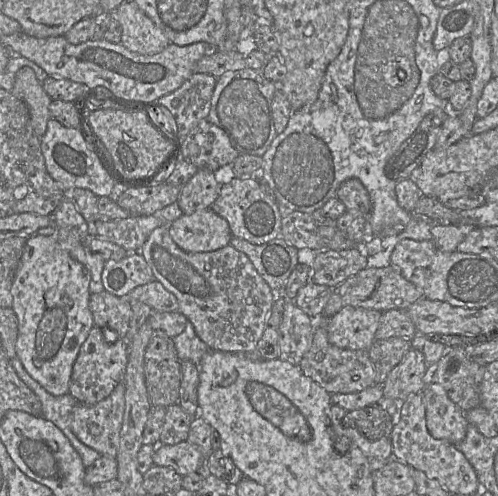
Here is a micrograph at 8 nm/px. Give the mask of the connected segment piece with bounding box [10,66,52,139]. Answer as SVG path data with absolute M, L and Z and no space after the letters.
M28 66L20 68L15 75L10 92L28 106L32 127L41 139L47 130L49 119L52 118L49 110L52 99L45 92L42 83L38 81L34 70Z

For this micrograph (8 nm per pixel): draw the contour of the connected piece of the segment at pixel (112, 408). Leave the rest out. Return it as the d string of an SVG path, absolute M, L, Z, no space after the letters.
M121 381L101 401L93 405L78 403L72 409L72 432L100 455L116 458L125 407L124 393L125 385Z

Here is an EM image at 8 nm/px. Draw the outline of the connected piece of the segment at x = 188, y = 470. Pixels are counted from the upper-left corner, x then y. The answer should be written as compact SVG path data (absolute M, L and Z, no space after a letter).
M186 440L174 445L159 444L152 457L154 465L170 467L186 476L198 473L203 455L197 446Z

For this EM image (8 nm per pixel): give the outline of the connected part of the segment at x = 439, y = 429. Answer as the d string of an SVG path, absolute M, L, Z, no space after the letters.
M427 384L421 392L425 403L426 426L430 435L453 444L462 441L469 424L465 412L451 401L439 384Z

